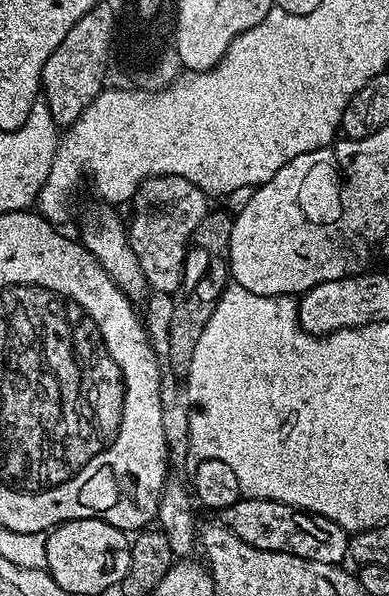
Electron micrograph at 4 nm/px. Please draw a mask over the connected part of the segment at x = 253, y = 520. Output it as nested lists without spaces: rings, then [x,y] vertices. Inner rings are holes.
[[[242,497],[232,507],[221,510],[220,524],[232,531],[236,539],[244,539],[244,543],[260,547],[260,551],[291,553],[300,559],[328,565],[342,565],[348,557],[348,534],[339,525],[279,501]]]

